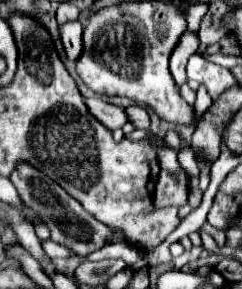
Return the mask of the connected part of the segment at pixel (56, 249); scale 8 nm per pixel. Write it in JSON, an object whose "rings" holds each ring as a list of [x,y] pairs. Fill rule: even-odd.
{"rings":[[[52,239],[42,241],[42,249],[44,249],[44,253],[46,253],[50,259],[56,259],[56,257],[74,257],[74,255],[76,255],[72,249],[62,247],[62,245],[54,243]]]}

